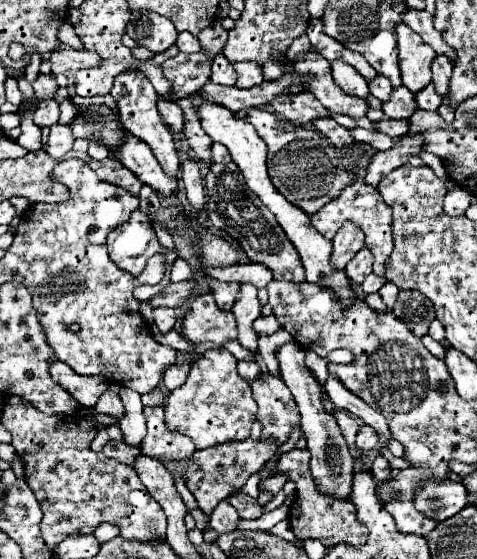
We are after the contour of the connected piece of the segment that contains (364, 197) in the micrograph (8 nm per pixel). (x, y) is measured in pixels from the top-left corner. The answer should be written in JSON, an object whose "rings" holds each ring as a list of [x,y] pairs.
{"rings":[[[361,144],[361,146],[357,146],[357,150],[359,150],[359,154],[353,154],[353,156],[349,158],[349,160],[351,160],[349,170],[357,176],[357,182],[351,184],[349,188],[345,188],[339,198],[335,198],[333,202],[329,202],[327,206],[323,206],[317,214],[313,214],[311,220],[313,220],[313,226],[315,226],[327,240],[333,240],[333,236],[337,234],[337,230],[341,228],[343,222],[351,220],[351,222],[359,224],[359,226],[363,228],[365,236],[367,236],[367,238],[365,238],[365,246],[367,246],[367,248],[373,252],[373,256],[375,256],[373,274],[383,276],[383,274],[385,274],[385,258],[387,258],[387,256],[391,254],[391,250],[393,250],[391,210],[389,210],[389,206],[383,202],[379,190],[373,188],[373,186],[367,186],[365,180],[363,180],[363,178],[365,178],[365,172],[367,172],[367,166],[369,166],[369,162],[371,162],[371,156],[373,156],[373,148],[367,146],[367,144]]]}

